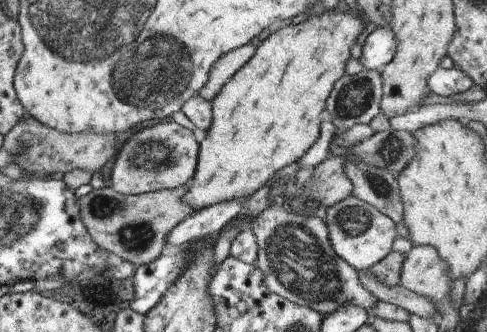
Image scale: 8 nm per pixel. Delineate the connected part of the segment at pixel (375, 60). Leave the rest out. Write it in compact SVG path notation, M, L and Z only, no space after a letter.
M388 26L379 27L368 33L361 48L359 63L362 67L380 71L396 53L396 37Z

